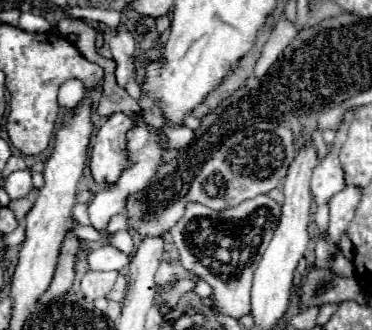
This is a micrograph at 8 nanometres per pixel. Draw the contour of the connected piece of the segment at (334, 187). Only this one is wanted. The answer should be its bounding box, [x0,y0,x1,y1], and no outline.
[310,149,346,233]

